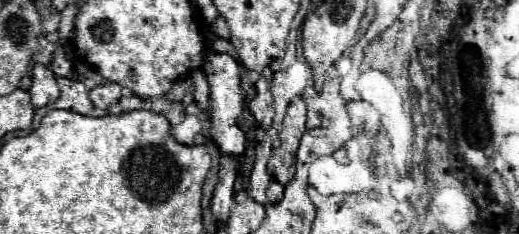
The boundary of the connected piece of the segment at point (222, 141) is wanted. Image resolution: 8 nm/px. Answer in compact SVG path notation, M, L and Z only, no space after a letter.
M210 52L206 56L206 62L202 64L202 68L206 70L208 84L210 84L210 120L212 120L210 136L218 144L222 156L238 158L246 150L246 136L238 124L238 118L242 116L242 108L244 108L244 98L242 98L242 90L240 90L240 66L228 54Z

